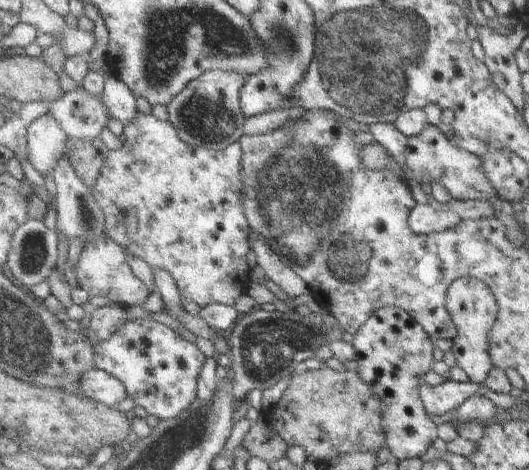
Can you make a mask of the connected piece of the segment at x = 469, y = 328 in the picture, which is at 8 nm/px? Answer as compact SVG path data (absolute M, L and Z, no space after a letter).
M470 276L454 280L448 295L447 309L458 328L458 336L452 340L451 352L469 380L484 385L488 374L494 368L488 350L490 350L490 330L498 318L500 306L494 292L486 286L486 283Z

